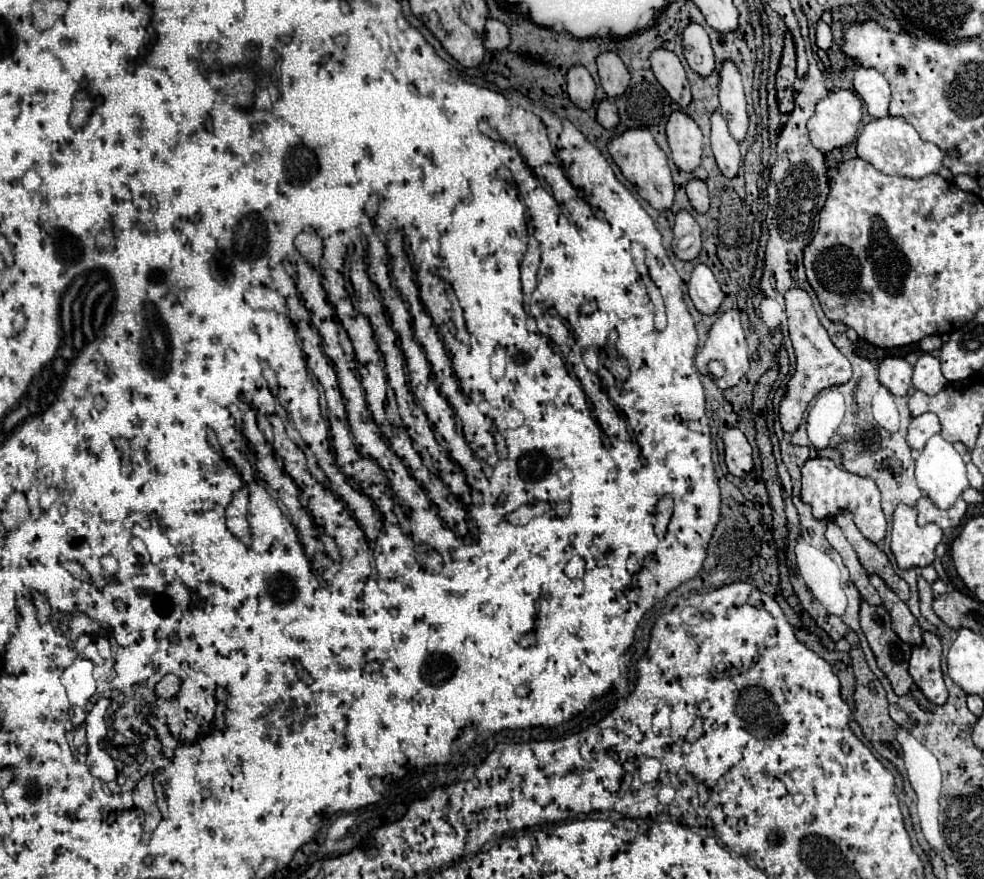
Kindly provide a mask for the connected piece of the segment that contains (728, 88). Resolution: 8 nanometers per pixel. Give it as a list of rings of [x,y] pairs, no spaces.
[[[723,61],[719,71],[719,113],[727,119],[729,131],[737,141],[743,141],[749,115],[747,115],[747,103],[745,93],[741,85],[741,75],[733,61]]]

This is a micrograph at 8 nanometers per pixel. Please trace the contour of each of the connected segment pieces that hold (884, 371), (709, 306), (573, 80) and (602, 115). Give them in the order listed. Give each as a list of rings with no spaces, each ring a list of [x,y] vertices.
[[[887,357],[879,363],[879,383],[885,385],[893,395],[907,395],[911,385],[913,369],[905,359]]]
[[[697,265],[687,285],[689,285],[689,297],[697,311],[713,315],[719,309],[723,301],[723,291],[707,265]]]
[[[573,65],[567,71],[567,93],[569,99],[579,109],[589,109],[595,99],[595,81],[589,75],[589,71],[581,65]]]
[[[601,101],[597,107],[597,123],[603,125],[605,129],[613,129],[619,123],[619,115],[617,115],[617,107],[611,101]]]

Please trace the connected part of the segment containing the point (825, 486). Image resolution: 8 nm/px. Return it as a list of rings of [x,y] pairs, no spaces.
[[[807,459],[801,473],[803,473],[801,499],[803,503],[811,503],[815,519],[831,519],[831,517],[837,517],[839,511],[847,511],[847,513],[853,513],[857,529],[869,541],[879,543],[885,537],[887,521],[881,511],[881,503],[879,503],[881,497],[873,479],[847,473],[839,469],[831,459]]]

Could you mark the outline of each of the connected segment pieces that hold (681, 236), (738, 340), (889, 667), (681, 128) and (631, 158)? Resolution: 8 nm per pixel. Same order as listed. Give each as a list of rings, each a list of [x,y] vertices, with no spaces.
[[[679,211],[675,215],[673,225],[673,253],[677,259],[691,261],[701,251],[701,229],[695,219],[687,211]]]
[[[725,311],[713,323],[703,349],[695,357],[695,365],[703,375],[707,375],[707,363],[713,359],[725,365],[725,375],[721,379],[715,379],[715,385],[719,389],[729,389],[737,385],[739,379],[747,373],[747,341],[737,311]]]
[[[861,601],[861,629],[867,637],[867,643],[877,659],[879,669],[891,681],[895,695],[903,697],[909,693],[913,679],[907,673],[911,645],[903,643],[891,629],[891,617],[883,607],[871,607],[869,603]]]
[[[673,111],[667,121],[667,143],[679,169],[693,171],[701,163],[703,135],[697,123],[681,111]]]
[[[629,129],[629,131],[617,135],[607,143],[607,149],[609,149],[613,161],[617,163],[617,167],[621,169],[621,173],[625,175],[625,179],[629,179],[637,187],[637,193],[653,209],[665,211],[665,209],[671,207],[673,197],[675,197],[675,187],[673,187],[671,171],[669,171],[669,165],[667,165],[667,157],[657,147],[653,135],[647,129]]]

